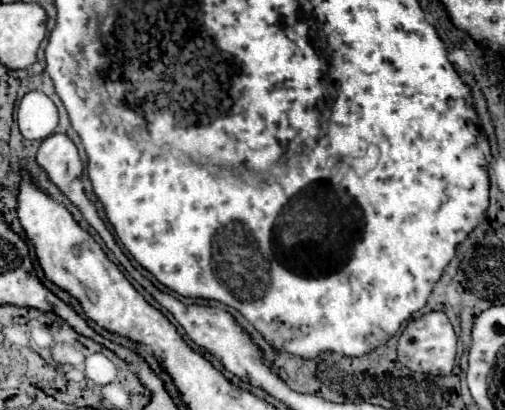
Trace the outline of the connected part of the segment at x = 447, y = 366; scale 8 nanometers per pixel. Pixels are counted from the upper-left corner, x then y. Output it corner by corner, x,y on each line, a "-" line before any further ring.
428,312
418,318
412,318
398,340
398,360
414,372
432,376
450,374
454,368
454,358
456,358
456,334
444,312

